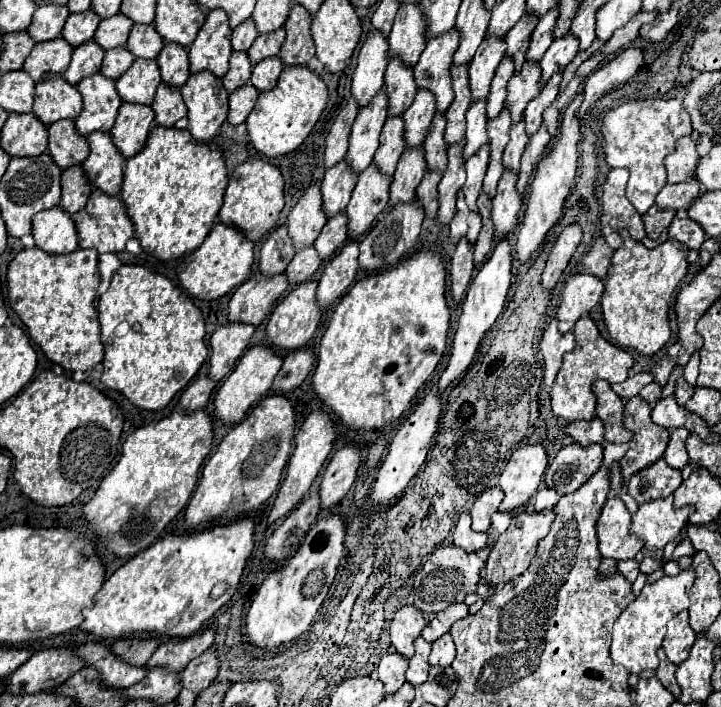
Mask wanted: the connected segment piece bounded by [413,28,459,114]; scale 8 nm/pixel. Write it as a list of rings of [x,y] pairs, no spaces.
[[[455,28],[443,36],[437,36],[427,42],[417,66],[413,68],[417,88],[429,90],[435,96],[437,112],[445,112],[449,104],[453,102],[453,90],[451,90],[451,58],[457,50],[459,34]]]

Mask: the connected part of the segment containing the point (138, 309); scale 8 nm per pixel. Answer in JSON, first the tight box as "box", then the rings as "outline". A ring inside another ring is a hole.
{"box":[99,264,209,410],"outline":[[[123,264],[115,272],[107,292],[99,298],[99,322],[101,340],[105,344],[105,370],[101,382],[111,390],[123,392],[135,406],[145,410],[163,410],[171,398],[191,382],[209,354],[205,344],[205,318],[201,310],[169,278],[151,272],[145,266]]]}

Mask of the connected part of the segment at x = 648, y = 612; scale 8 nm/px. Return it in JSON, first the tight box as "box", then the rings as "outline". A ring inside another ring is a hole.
{"box":[611,568,693,674],"outline":[[[693,568],[683,570],[677,576],[663,576],[657,582],[645,584],[641,594],[621,612],[613,626],[613,642],[611,642],[611,658],[615,664],[621,664],[629,670],[629,674],[641,674],[643,670],[655,670],[659,664],[657,650],[665,640],[665,628],[669,618],[689,608],[689,588],[693,586]]]}

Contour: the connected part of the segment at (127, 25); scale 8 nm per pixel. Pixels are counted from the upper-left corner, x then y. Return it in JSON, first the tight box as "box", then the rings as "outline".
{"box":[93,14,133,50],"outline":[[[121,14],[111,16],[111,18],[105,18],[105,20],[101,20],[101,24],[99,24],[93,40],[103,50],[125,46],[131,26],[133,26],[133,20],[129,20],[127,16],[121,16]]]}

